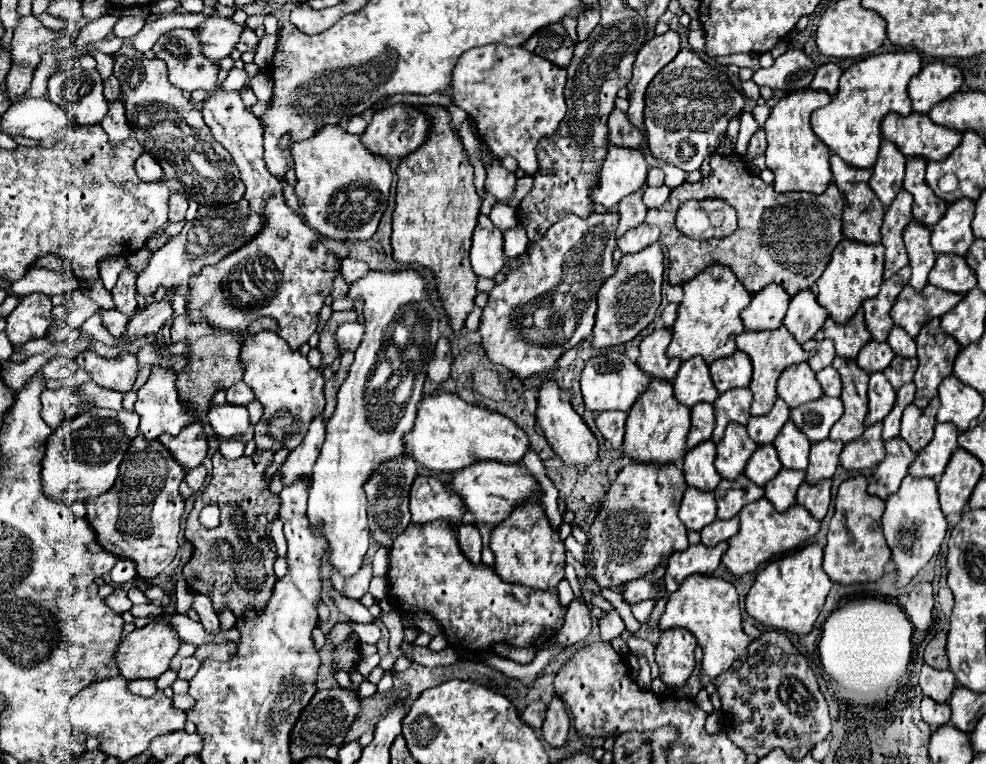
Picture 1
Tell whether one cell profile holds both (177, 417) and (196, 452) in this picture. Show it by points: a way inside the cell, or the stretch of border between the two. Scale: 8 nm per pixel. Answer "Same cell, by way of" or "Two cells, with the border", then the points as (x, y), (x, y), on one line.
Two cells, with the border (160, 439), (160, 436), (163, 436), (164, 434), (178, 436), (178, 434), (186, 426), (189, 426), (190, 424), (193, 424), (195, 421), (199, 420)

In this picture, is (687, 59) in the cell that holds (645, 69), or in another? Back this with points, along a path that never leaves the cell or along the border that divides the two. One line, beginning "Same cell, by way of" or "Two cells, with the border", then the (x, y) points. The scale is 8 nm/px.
Two cells, with the border (646, 136), (644, 108), (647, 87), (649, 87), (654, 76), (666, 64), (674, 60), (681, 49)

